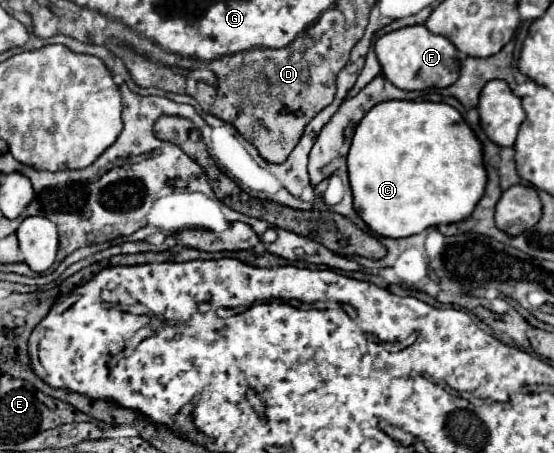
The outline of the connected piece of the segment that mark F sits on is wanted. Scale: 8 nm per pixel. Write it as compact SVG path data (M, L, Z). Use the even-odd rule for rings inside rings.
M408 26L380 36L374 44L384 76L402 90L446 88L458 80L456 48L444 36L428 32L426 26Z

